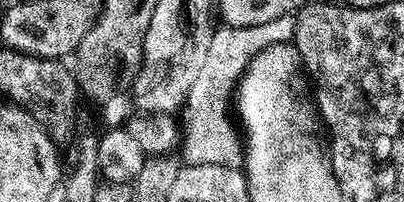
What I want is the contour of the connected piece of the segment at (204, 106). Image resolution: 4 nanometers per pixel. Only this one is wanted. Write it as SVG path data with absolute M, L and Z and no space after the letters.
M284 16L242 30L220 28L221 30L214 32L213 39L209 42L209 55L206 58L200 57L194 67L189 108L184 109L181 114L185 130L182 161L186 165L219 164L233 168L242 163L243 142L238 131L235 128L234 131L229 122L225 101L228 98L230 101L233 89L253 55L258 54L264 46L288 43L292 39L293 23L292 17Z

